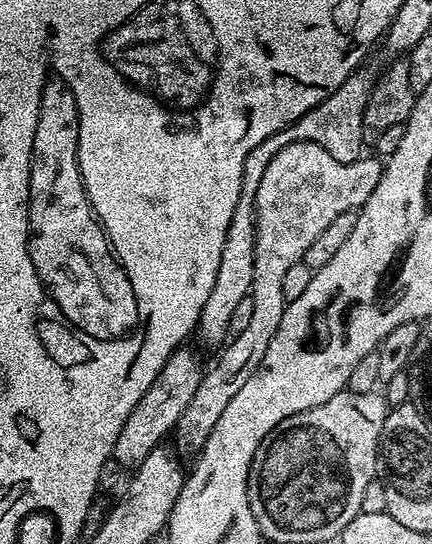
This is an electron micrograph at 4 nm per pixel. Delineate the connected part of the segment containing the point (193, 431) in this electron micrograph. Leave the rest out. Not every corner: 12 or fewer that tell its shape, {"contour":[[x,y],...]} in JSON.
{"contour":[[312,141],[268,161],[254,202],[252,318],[203,374],[178,437],[205,441],[286,312],[284,276],[380,185],[381,158]]}

